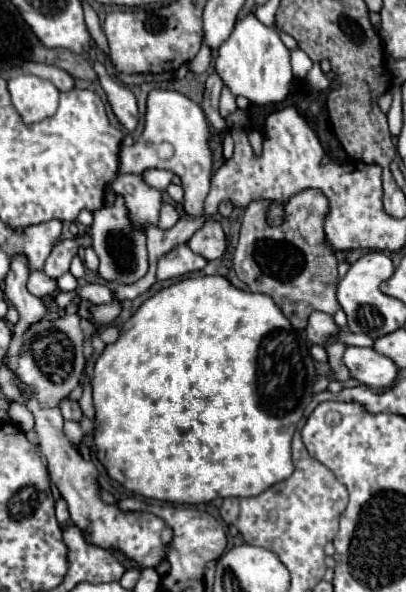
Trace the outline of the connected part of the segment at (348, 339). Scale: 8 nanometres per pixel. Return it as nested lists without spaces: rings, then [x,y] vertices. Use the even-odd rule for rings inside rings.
[[[339,330],[337,340],[343,344],[349,344],[349,346],[371,346],[373,344],[373,338],[369,338],[367,334],[353,334],[347,330]]]

